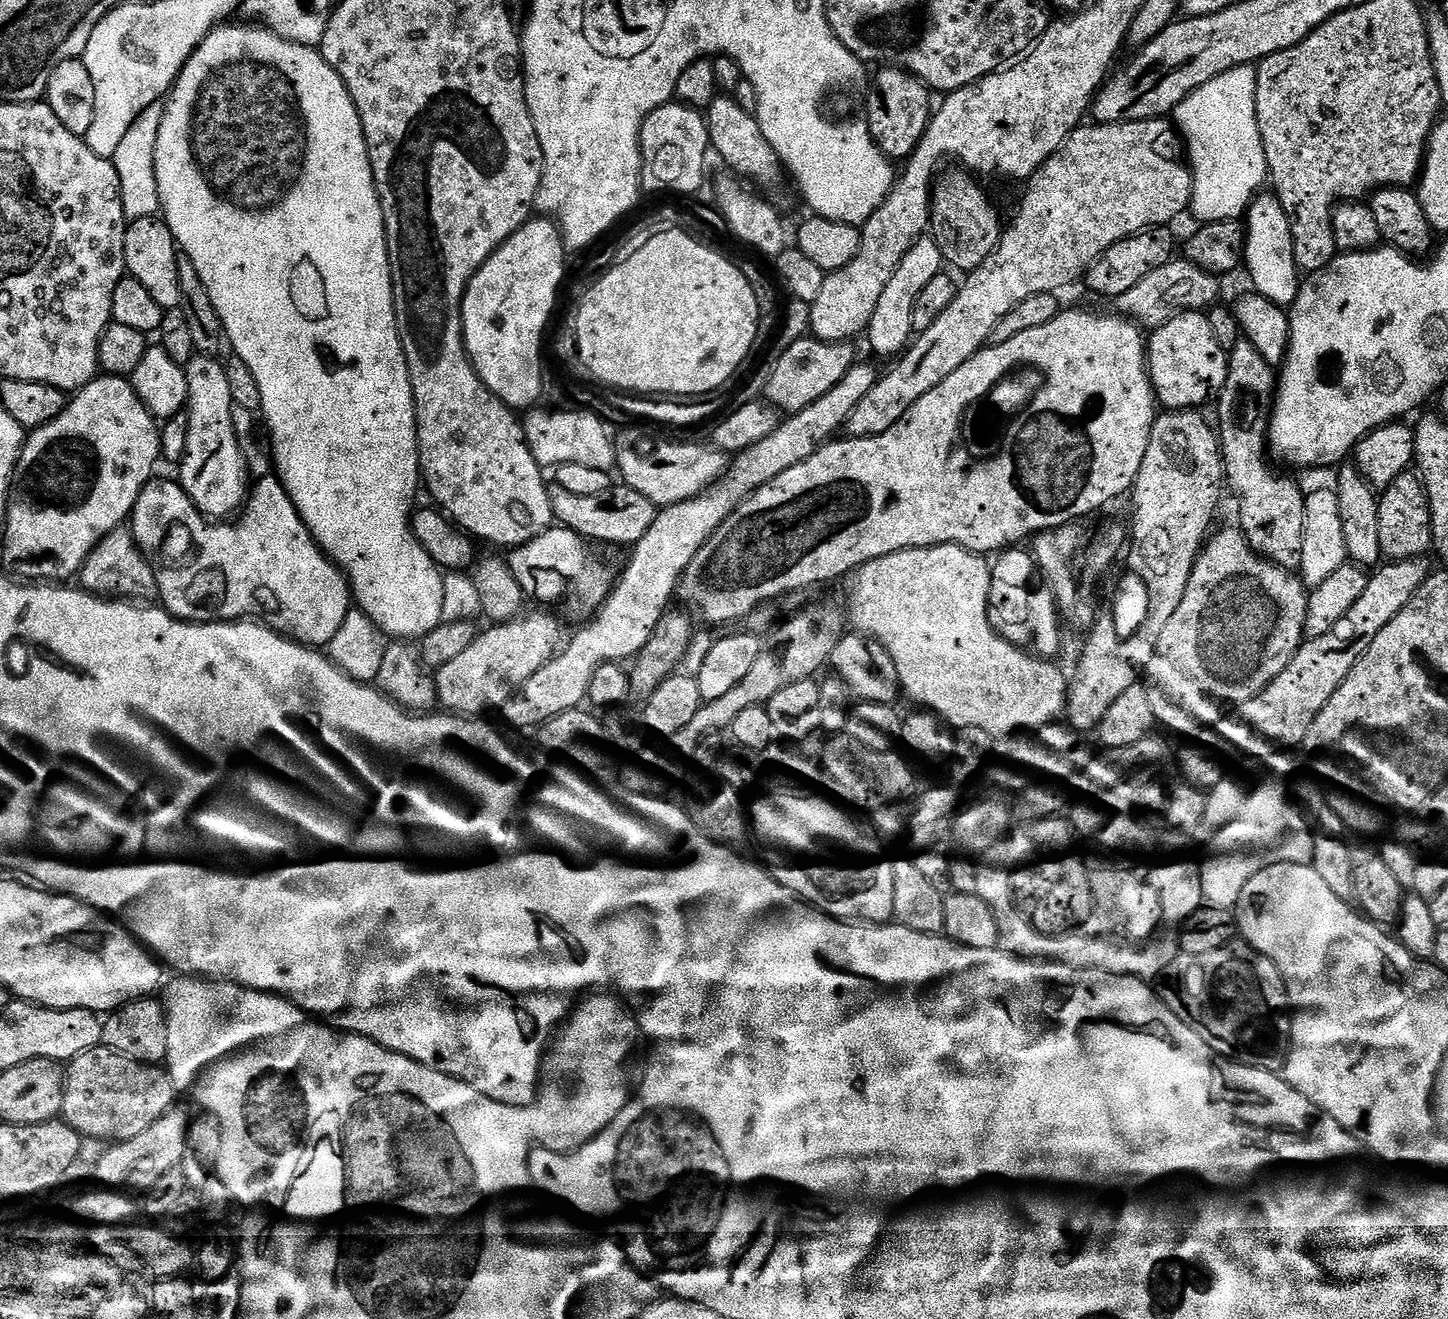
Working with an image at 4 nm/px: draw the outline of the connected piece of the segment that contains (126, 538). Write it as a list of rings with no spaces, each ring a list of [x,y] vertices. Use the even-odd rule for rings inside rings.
[[[121,526],[107,532],[90,550],[78,573],[78,584],[85,592],[105,598],[135,598],[152,602],[158,596],[158,582],[152,564],[127,527]],[[80,580],[80,581],[79,581]]]

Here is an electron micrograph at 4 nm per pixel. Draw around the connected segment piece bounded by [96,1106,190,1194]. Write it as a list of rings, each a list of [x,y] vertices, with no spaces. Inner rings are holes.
[[[174,1106],[150,1130],[142,1130],[135,1138],[113,1143],[96,1160],[96,1176],[108,1190],[123,1190],[128,1194],[147,1193],[162,1174],[179,1167],[182,1154],[186,1154],[186,1134],[190,1115],[181,1106]]]

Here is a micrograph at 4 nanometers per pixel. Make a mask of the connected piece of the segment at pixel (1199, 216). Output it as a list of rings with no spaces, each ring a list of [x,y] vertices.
[[[1243,64],[1218,74],[1216,78],[1210,78],[1210,82],[1198,86],[1173,109],[1172,118],[1184,141],[1186,158],[1192,171],[1191,216],[1200,224],[1241,219],[1263,189],[1263,184],[1265,187],[1270,174],[1257,124],[1256,68]]]

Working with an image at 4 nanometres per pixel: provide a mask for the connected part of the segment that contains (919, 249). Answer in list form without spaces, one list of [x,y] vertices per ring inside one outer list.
[[[921,238],[915,241],[904,253],[890,282],[886,282],[886,290],[882,290],[882,298],[878,298],[878,306],[874,306],[874,314],[866,329],[868,344],[878,355],[896,358],[903,353],[913,335],[910,314],[914,310],[914,298],[922,294],[926,282],[930,282],[930,278],[938,275],[944,267],[944,255],[931,238]]]

